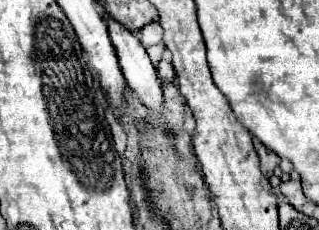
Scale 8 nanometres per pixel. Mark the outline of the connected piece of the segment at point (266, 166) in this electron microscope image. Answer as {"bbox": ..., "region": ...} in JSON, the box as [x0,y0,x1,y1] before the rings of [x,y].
{"bbox":[254,139,282,175],"region":[[[254,139],[254,147],[256,147],[256,153],[258,153],[258,157],[260,157],[260,163],[262,163],[262,171],[264,171],[264,175],[272,175],[274,169],[280,165],[282,159],[280,159],[274,151],[270,151],[268,147],[264,147],[258,139]]]}

